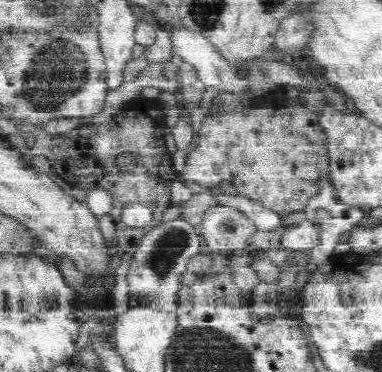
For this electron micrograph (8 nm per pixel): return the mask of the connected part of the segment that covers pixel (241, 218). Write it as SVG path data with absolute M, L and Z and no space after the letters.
M218 204L204 213L198 230L203 247L230 254L248 247L258 227L240 209Z

